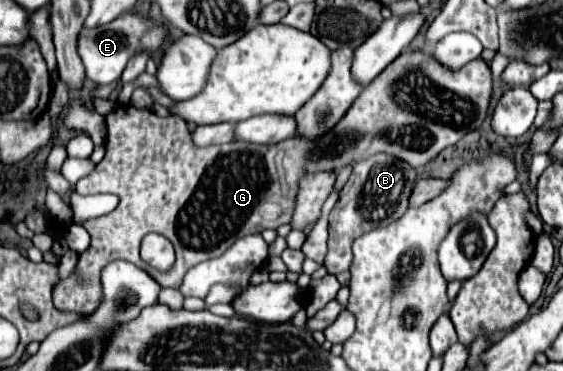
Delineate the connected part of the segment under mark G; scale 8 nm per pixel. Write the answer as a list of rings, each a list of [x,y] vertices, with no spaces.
[[[402,51],[398,59],[394,59],[370,85],[364,87],[358,101],[352,105],[350,113],[338,123],[334,133],[326,133],[318,145],[306,145],[306,141],[298,141],[292,137],[288,141],[276,145],[246,145],[246,141],[232,141],[226,145],[210,145],[210,147],[196,147],[190,141],[190,133],[186,121],[182,117],[170,115],[166,119],[154,115],[150,109],[136,109],[132,105],[116,107],[112,113],[106,115],[106,155],[94,167],[94,171],[82,177],[76,183],[78,195],[96,195],[96,193],[112,193],[120,197],[118,207],[102,217],[88,219],[84,223],[86,231],[90,233],[90,247],[78,259],[78,273],[86,273],[90,281],[86,287],[78,277],[68,277],[60,281],[52,291],[52,301],[56,309],[74,309],[74,313],[94,313],[102,303],[102,283],[100,273],[102,269],[116,261],[130,261],[138,267],[140,259],[140,241],[148,233],[160,233],[168,237],[176,249],[176,263],[168,273],[158,273],[156,269],[142,265],[140,269],[150,271],[148,275],[162,287],[180,289],[186,271],[202,261],[220,257],[226,249],[230,249],[238,239],[246,235],[260,233],[262,229],[276,229],[290,221],[294,209],[294,193],[298,191],[298,177],[302,173],[310,173],[310,169],[334,171],[342,169],[350,161],[360,161],[360,157],[370,157],[378,151],[394,153],[394,157],[402,157],[402,161],[422,167],[442,149],[456,145],[466,133],[476,131],[490,107],[492,99],[492,73],[490,67],[482,59],[470,61],[458,73],[450,73],[436,65],[436,61],[422,53],[422,51]]]

